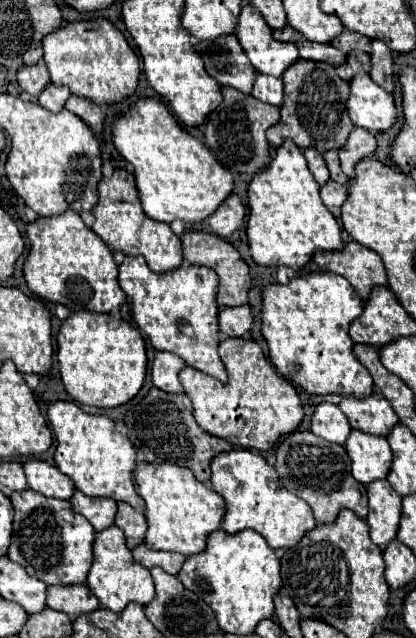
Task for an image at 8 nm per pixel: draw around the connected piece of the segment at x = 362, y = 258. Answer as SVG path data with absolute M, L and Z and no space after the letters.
M355 240L347 242L341 250L335 252L315 252L313 262L321 270L329 270L347 278L363 300L369 296L373 286L387 284L387 274L381 258Z

